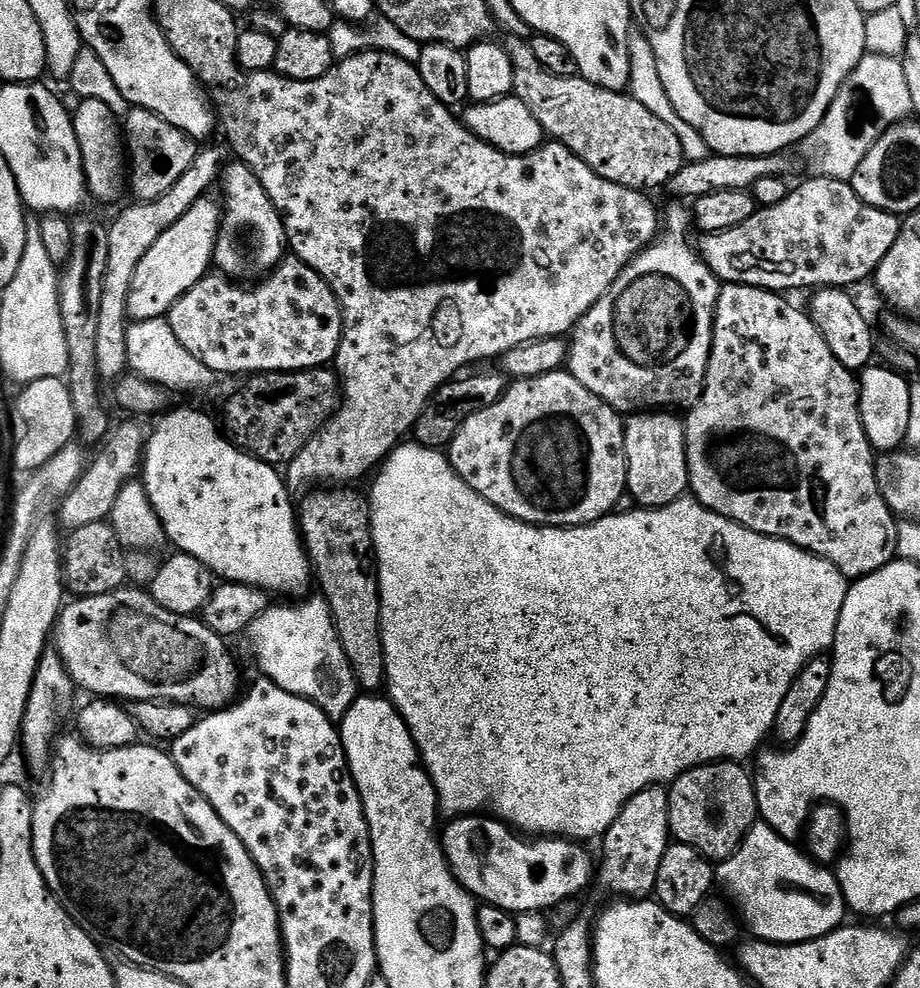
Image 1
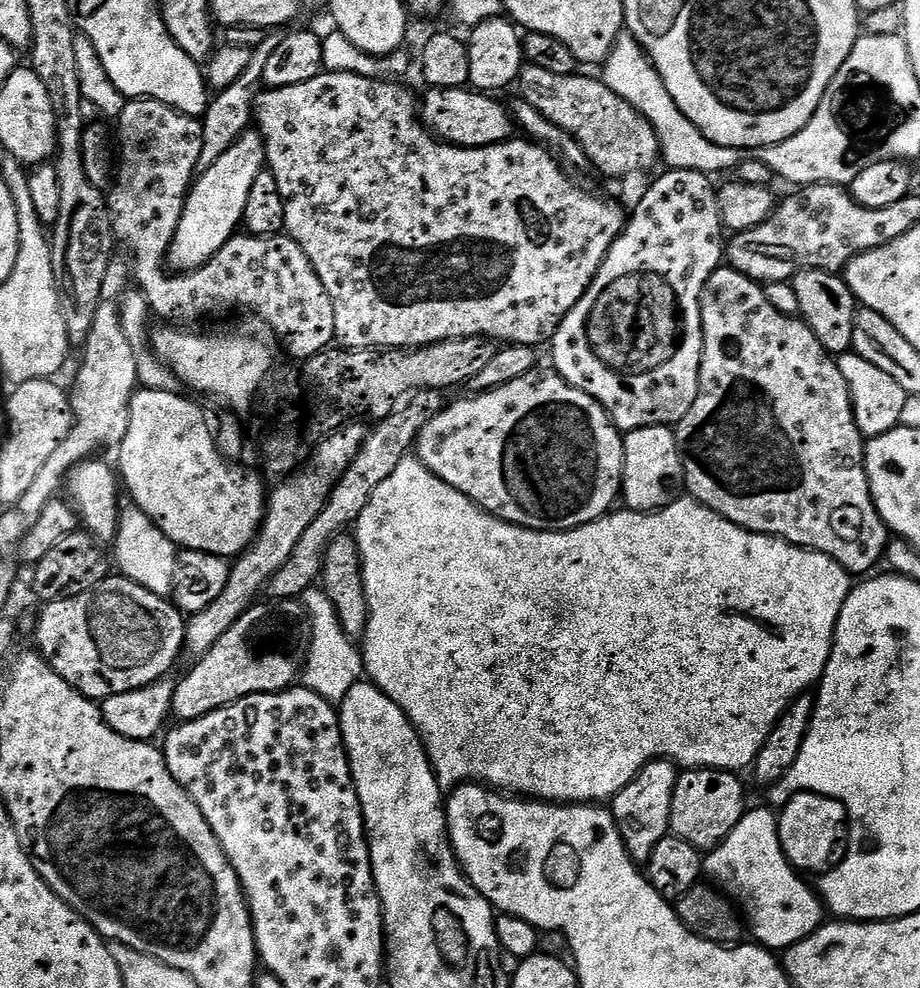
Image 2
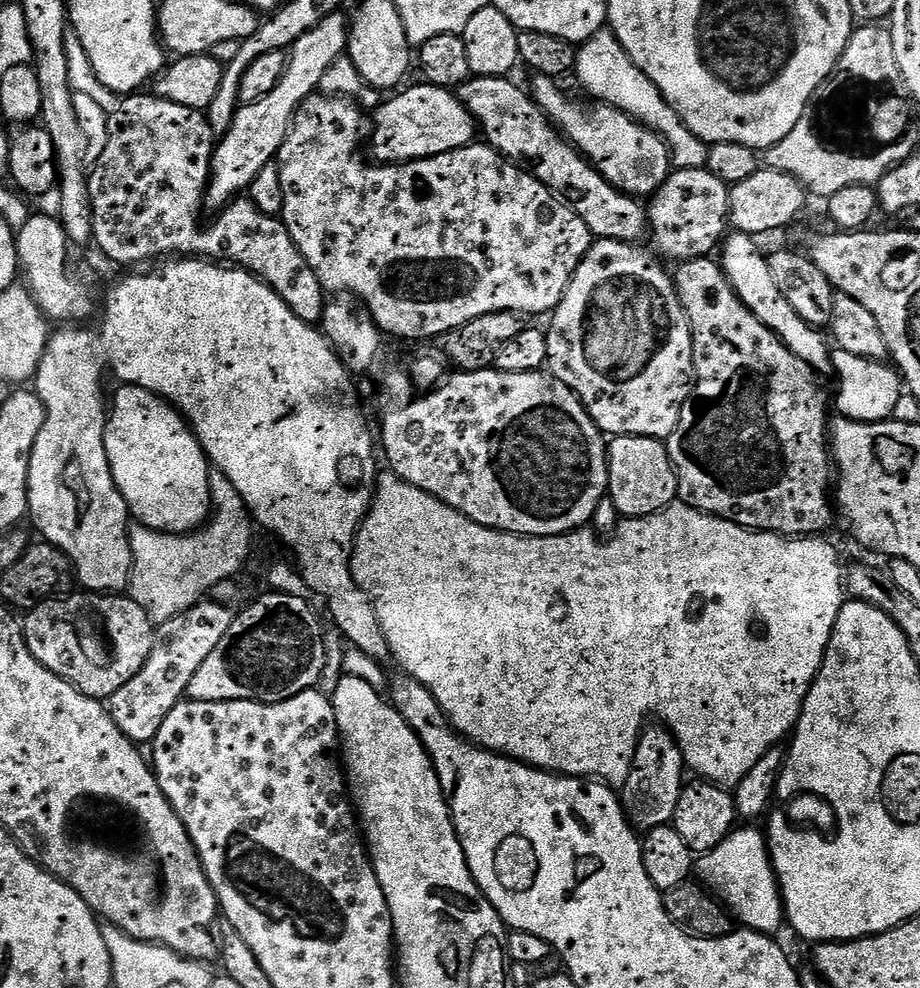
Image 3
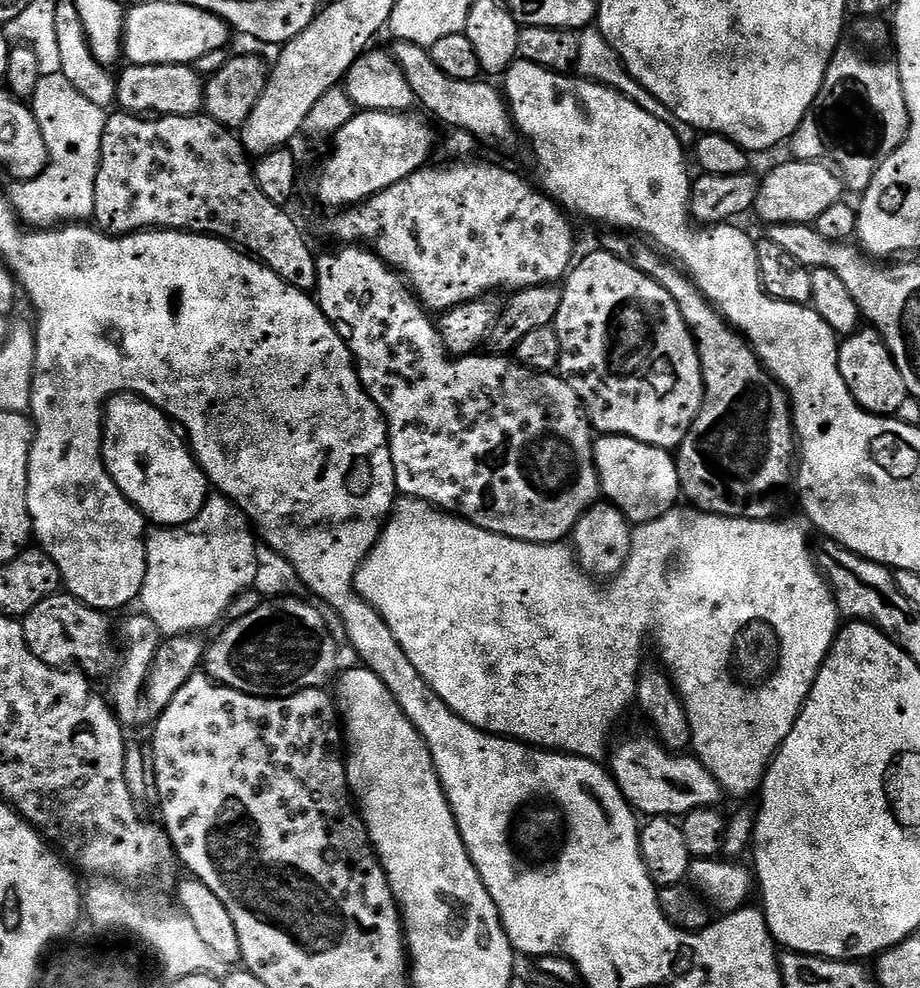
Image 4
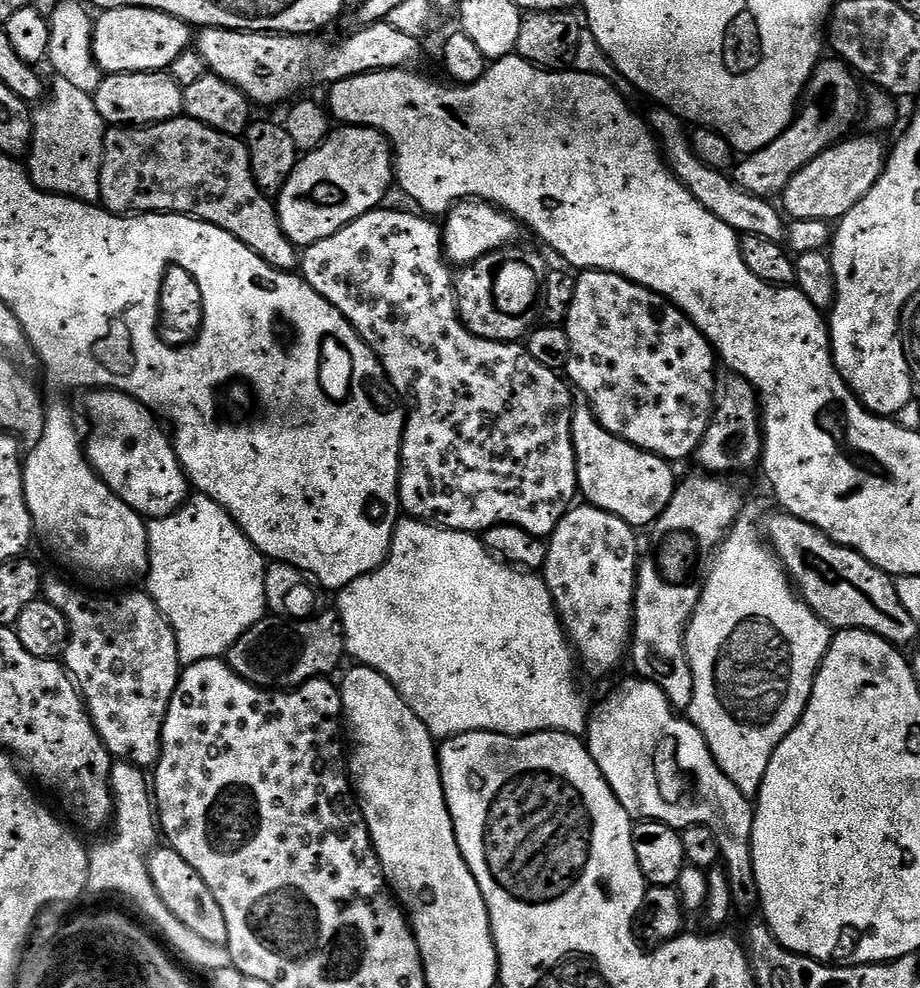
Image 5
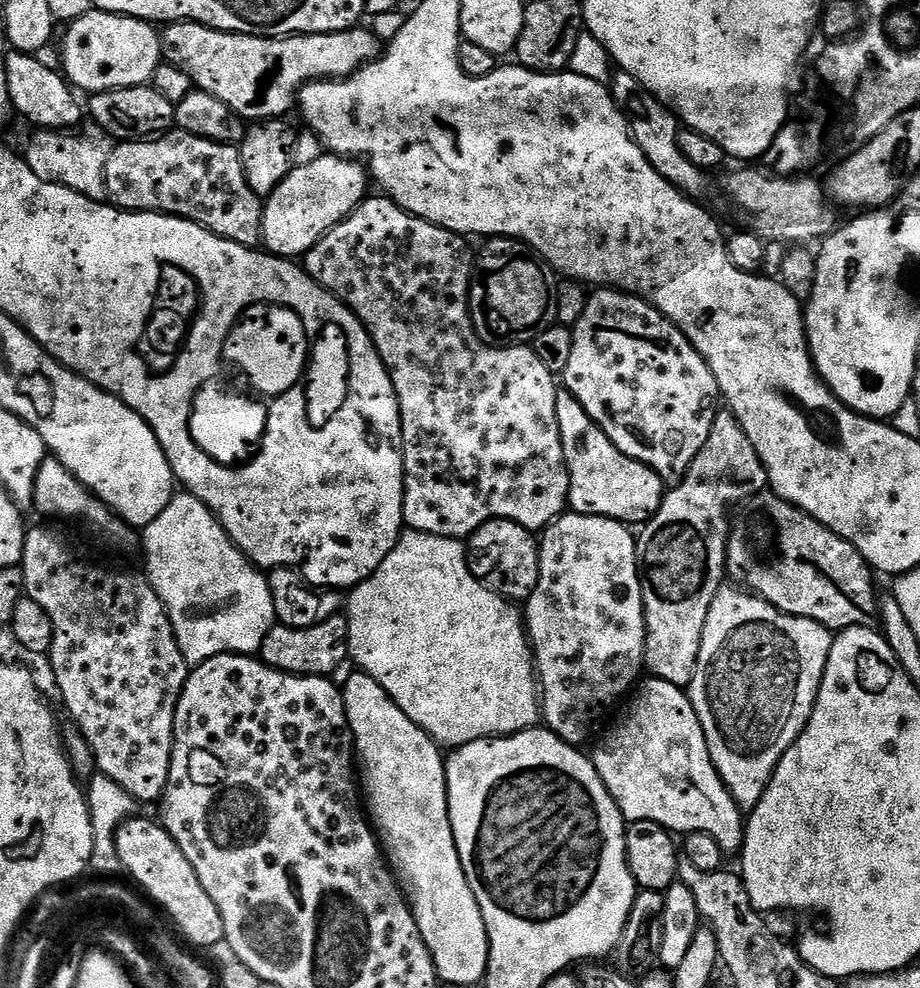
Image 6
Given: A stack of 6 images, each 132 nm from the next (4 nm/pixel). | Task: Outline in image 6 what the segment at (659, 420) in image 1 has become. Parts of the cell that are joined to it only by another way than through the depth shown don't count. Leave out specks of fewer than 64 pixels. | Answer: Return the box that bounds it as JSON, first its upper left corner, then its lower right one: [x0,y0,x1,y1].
[556,386,666,526]

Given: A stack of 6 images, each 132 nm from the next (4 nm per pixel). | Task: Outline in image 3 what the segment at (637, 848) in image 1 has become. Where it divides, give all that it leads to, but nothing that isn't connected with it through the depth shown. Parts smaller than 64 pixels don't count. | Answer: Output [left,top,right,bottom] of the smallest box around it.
[622,726,686,830]

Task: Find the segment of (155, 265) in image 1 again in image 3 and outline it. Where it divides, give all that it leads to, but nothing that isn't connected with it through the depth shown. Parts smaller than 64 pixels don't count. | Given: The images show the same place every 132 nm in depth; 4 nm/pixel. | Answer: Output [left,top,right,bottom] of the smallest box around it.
[206,14,350,210]

